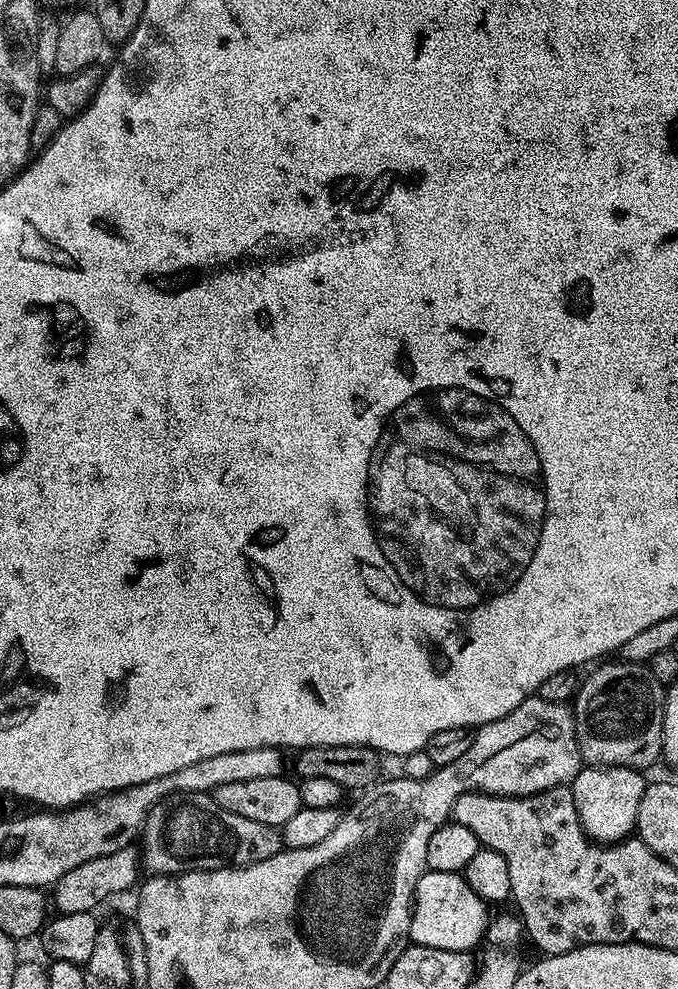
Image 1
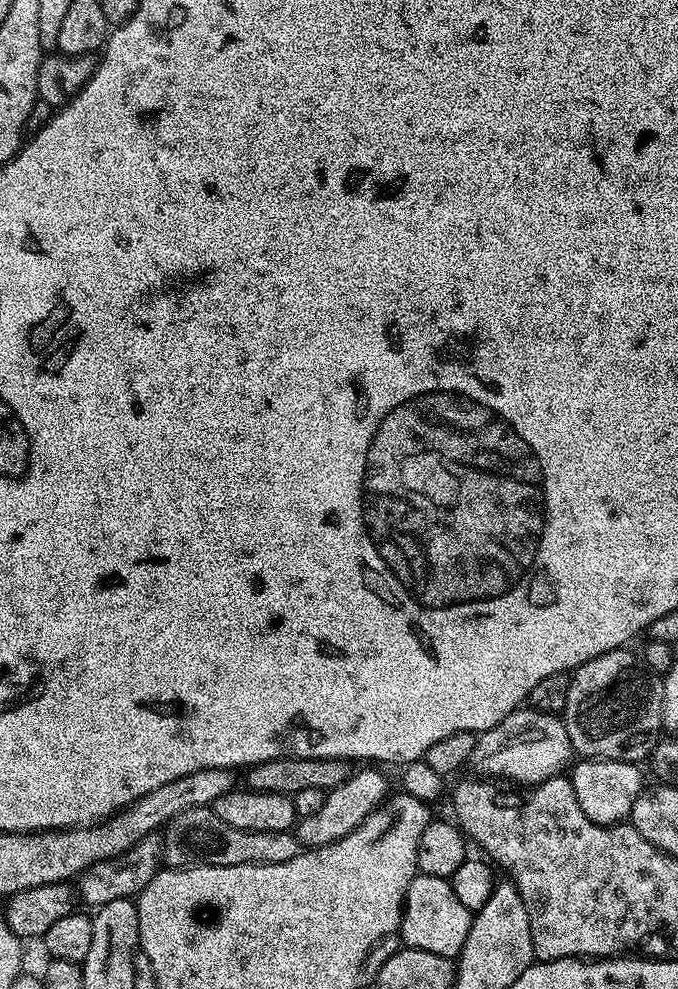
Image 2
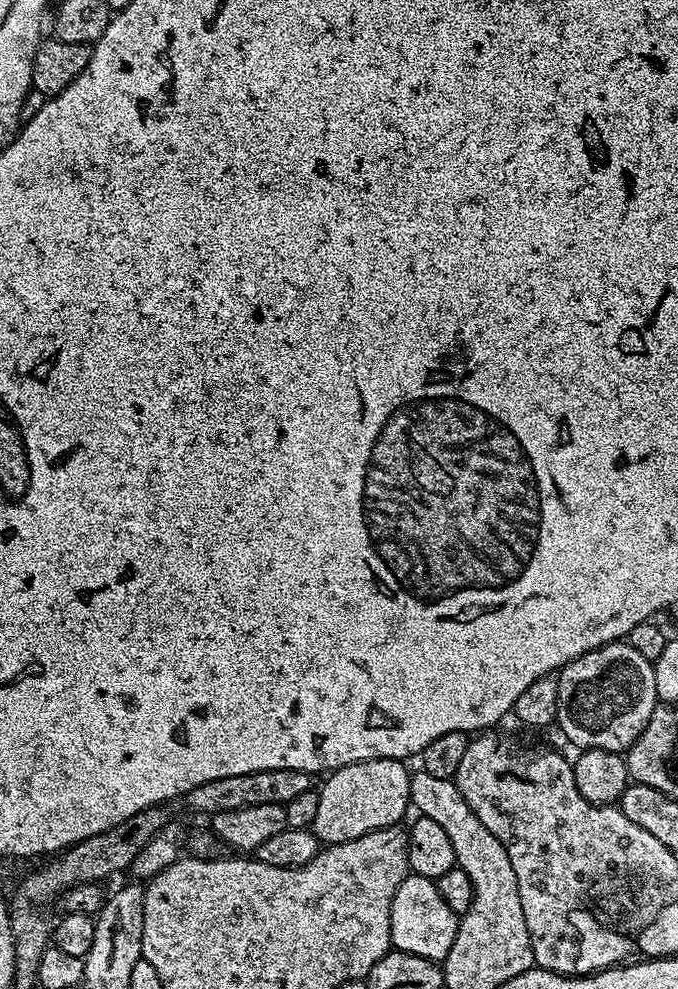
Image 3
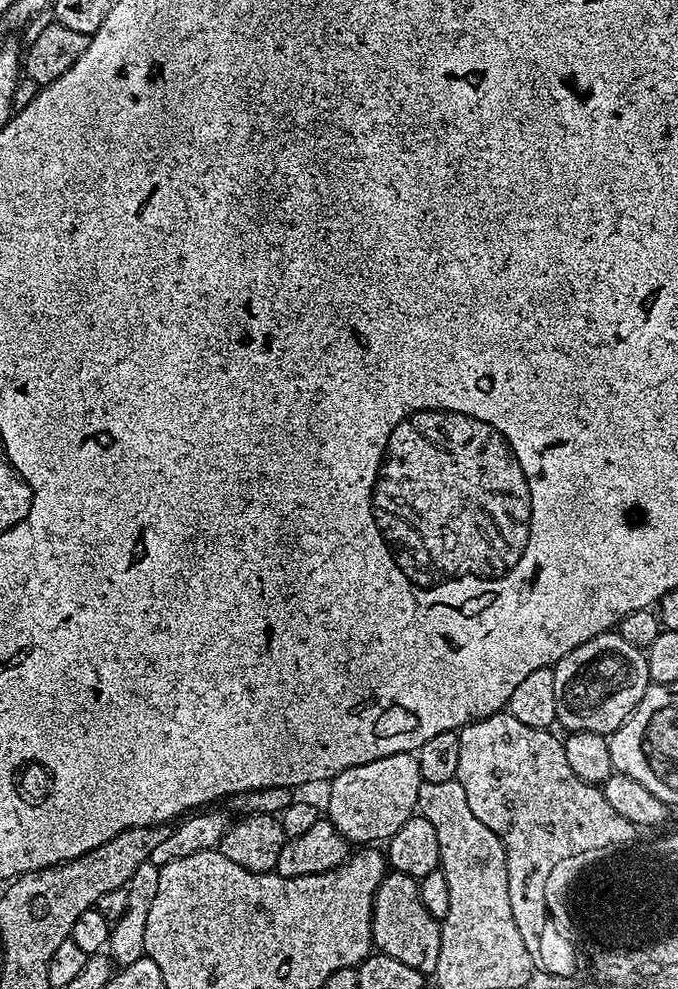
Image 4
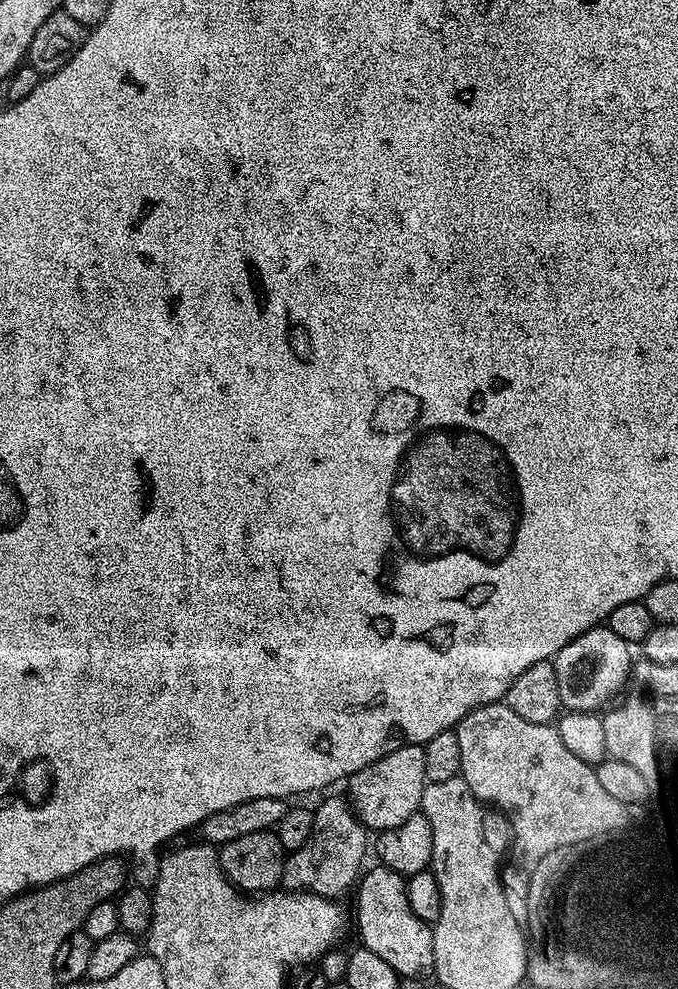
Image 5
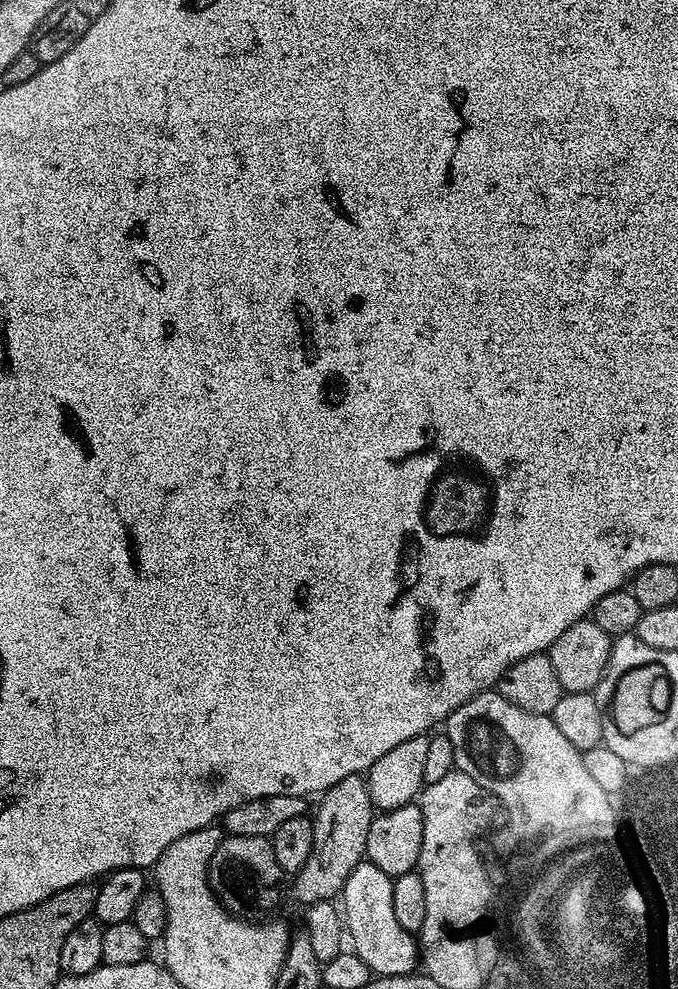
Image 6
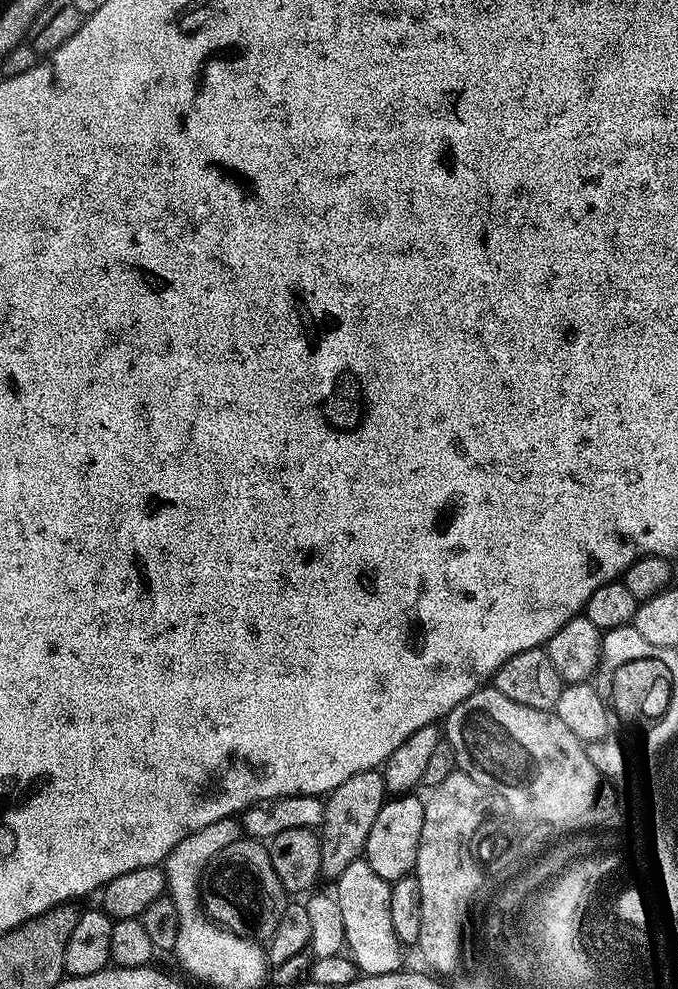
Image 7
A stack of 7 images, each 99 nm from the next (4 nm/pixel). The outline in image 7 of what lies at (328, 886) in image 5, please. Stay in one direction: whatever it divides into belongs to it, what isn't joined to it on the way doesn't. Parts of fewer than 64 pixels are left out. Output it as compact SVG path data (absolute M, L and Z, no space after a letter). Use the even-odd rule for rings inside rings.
M376 770L354 774L354 778L346 778L342 786L327 793L324 800L324 822L318 829L322 850L320 870L325 877L340 876L342 870L350 866L350 862L361 859L370 826L374 826L374 818L378 818L378 810L382 810L385 799L384 777Z

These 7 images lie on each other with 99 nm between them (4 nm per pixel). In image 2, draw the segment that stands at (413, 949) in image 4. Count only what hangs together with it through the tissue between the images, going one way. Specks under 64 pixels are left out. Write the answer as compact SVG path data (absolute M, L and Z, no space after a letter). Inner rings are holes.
M418 874L410 882L408 893L404 899L402 915L400 917L400 939L409 948L418 950L430 950L430 954L459 957L462 946L466 942L466 934L472 925L473 913L468 911L462 902L458 902L458 894L454 894L451 879L443 876L425 876Z

